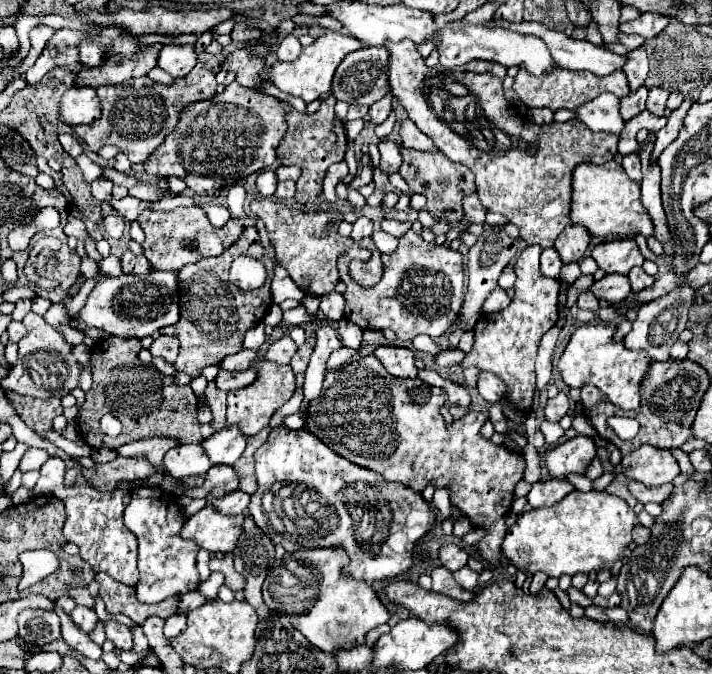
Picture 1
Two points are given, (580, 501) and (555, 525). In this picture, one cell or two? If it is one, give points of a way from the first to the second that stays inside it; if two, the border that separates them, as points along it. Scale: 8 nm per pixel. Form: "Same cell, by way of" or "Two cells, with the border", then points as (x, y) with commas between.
Same cell, by way of (569, 527)

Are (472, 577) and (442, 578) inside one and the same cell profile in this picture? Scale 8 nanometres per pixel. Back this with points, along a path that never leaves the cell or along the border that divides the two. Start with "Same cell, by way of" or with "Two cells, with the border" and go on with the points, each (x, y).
Two cells, with the border (452, 573), (454, 580), (456, 580), (457, 582), (457, 585), (460, 585), (462, 588), (474, 591)

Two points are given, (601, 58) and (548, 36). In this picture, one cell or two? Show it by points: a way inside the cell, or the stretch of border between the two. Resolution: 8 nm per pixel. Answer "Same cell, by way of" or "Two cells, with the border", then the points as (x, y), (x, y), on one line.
Same cell, by way of (576, 48)

